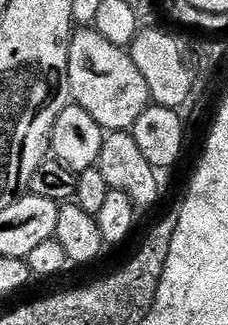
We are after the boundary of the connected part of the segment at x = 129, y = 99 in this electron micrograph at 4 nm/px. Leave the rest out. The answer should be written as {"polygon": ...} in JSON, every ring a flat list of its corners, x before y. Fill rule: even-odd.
{"polygon":[[80,28,70,40,68,89,75,105,86,108,106,132,131,131,132,125,150,105,146,80,131,59,129,51,115,46,95,28]]}

